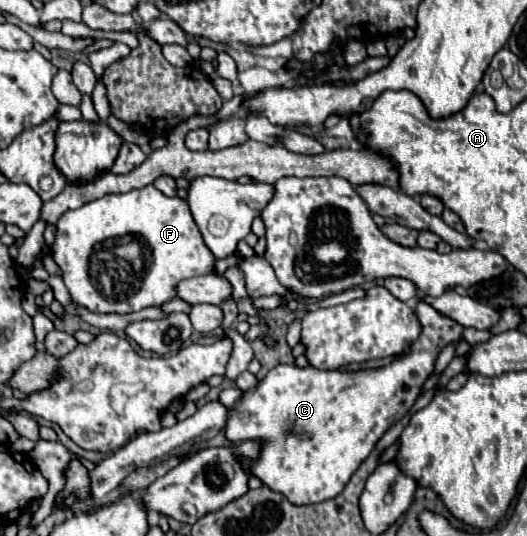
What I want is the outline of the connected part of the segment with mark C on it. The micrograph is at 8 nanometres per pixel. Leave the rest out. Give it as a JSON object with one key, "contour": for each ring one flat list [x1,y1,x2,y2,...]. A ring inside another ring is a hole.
{"contour":[[419,301,415,311,423,325,419,339,409,347,403,359,397,359,383,369,339,373,339,371,321,371,315,367,299,369,297,365,277,365,267,373,267,377,255,389,243,393,241,403,237,403,231,409,225,431,227,431,227,439,233,441,233,445,245,439,257,439,257,437,263,439,263,449,259,453,259,459,251,465,253,475,257,475,269,489,283,493,295,505,321,503,325,499,337,497,343,491,355,469,375,449,379,437,411,409,411,405,419,397,421,385,427,381,429,373,433,371,433,363,439,351,447,343,461,339,463,327,453,319,443,317,431,305]]}

